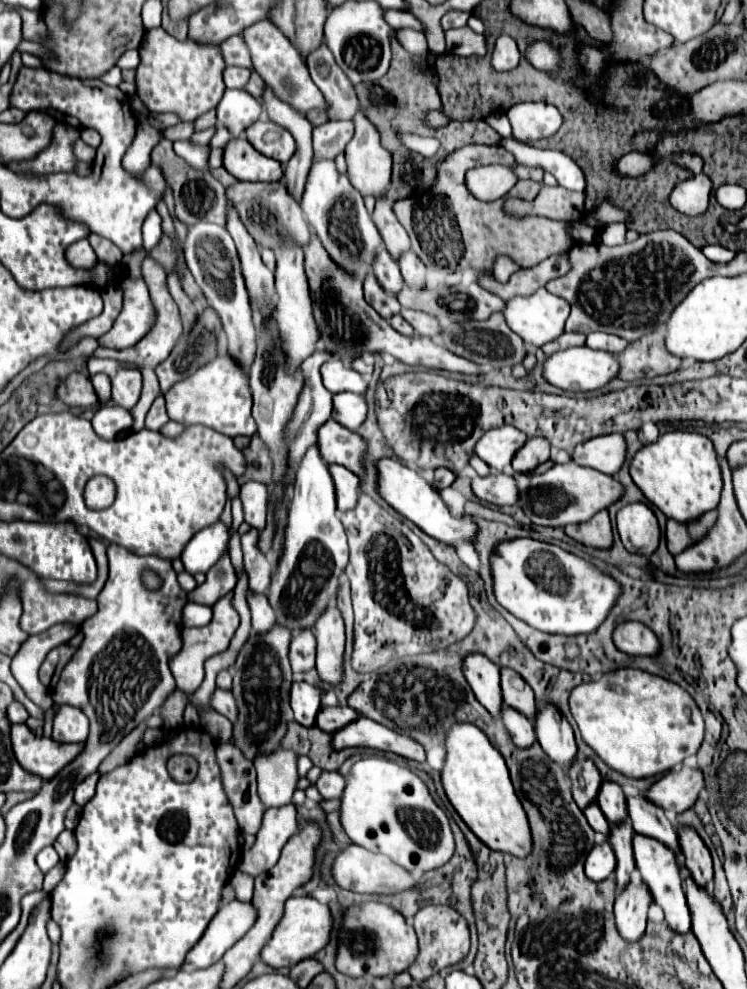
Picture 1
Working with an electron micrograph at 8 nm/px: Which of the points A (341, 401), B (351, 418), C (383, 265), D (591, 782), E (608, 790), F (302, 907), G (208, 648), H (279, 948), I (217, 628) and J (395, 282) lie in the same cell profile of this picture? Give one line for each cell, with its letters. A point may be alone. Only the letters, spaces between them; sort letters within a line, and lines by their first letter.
A B
C J
D
E
F H
G I

